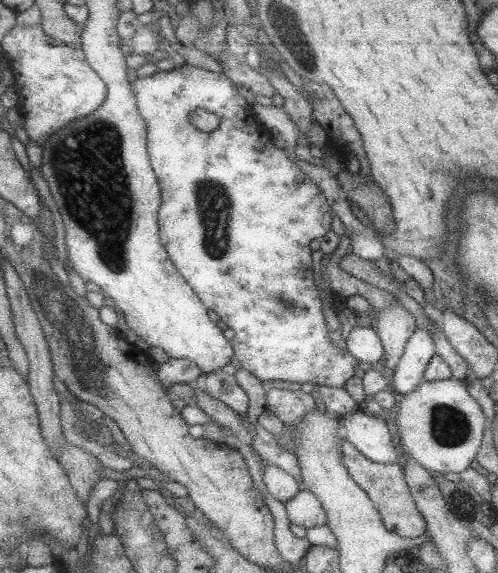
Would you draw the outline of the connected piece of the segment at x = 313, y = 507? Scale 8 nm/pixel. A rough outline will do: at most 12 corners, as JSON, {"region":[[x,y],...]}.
{"region":[[307,488],[284,502],[291,523],[326,524],[326,514]]}

